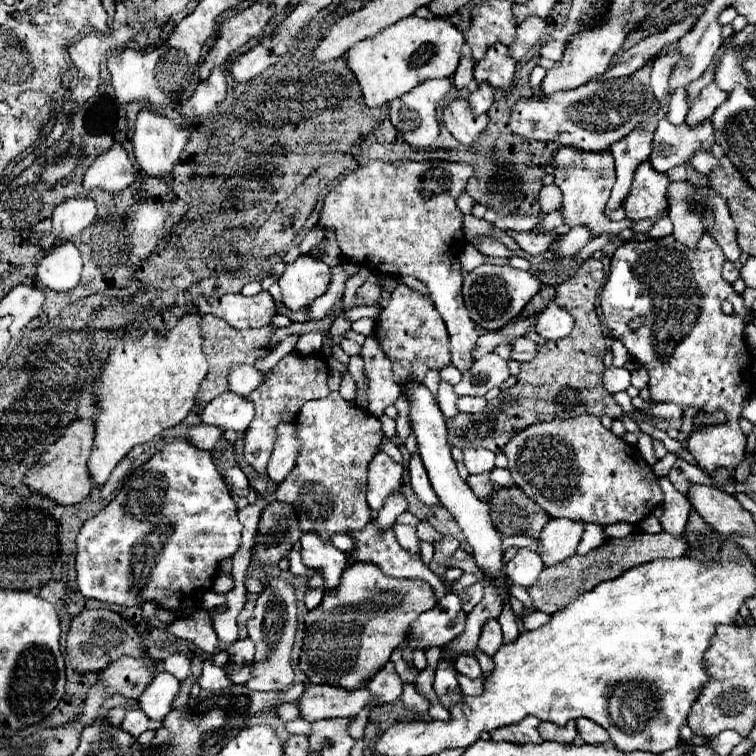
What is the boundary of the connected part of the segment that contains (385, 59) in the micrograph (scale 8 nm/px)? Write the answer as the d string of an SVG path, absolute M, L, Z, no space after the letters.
M408 16L374 38L354 44L354 48L346 52L346 60L348 68L358 78L364 102L376 108L414 90L428 78L450 78L458 68L460 48L464 42L464 34L446 18L426 20Z

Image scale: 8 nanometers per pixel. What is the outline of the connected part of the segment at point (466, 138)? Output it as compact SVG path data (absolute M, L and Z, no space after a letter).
M454 100L444 108L442 122L460 144L474 146L488 126L488 116L474 116L466 100Z

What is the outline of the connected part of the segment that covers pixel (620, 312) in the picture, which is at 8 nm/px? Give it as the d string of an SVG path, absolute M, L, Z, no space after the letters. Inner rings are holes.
M674 236L644 242L624 242L612 256L610 274L600 296L600 308L606 318L606 326L610 328L610 336L620 338L630 356L648 370L648 388L654 402L674 402L680 408L696 408L708 414L722 410L726 414L724 424L706 424L700 430L692 432L686 442L690 454L698 460L698 466L706 474L712 474L722 466L734 470L744 460L746 434L740 430L738 420L744 402L752 396L754 390L754 354L748 350L744 340L744 332L752 324L754 312L744 306L742 296L734 292L732 284L720 276L724 260L724 254L710 236L702 236L696 252L688 252L688 248L684 248ZM724 300L730 300L734 308L732 314L722 312ZM634 318L642 320L642 326L638 330L628 328L630 320Z

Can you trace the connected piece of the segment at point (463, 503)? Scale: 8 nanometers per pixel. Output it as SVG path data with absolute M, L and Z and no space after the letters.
M408 384L408 400L412 408L412 432L416 434L418 440L418 452L422 456L422 462L426 466L428 478L432 482L432 488L436 496L440 498L440 504L450 512L450 516L458 522L462 528L468 544L472 546L472 554L476 558L476 564L480 572L486 576L486 584L492 586L498 594L498 598L508 600L510 590L508 590L508 576L504 572L504 548L502 548L502 538L504 534L494 526L492 522L492 506L486 500L480 500L472 488L460 478L456 464L450 456L450 444L448 444L448 430L446 430L446 418L442 410L438 408L436 400L428 392L424 384Z

